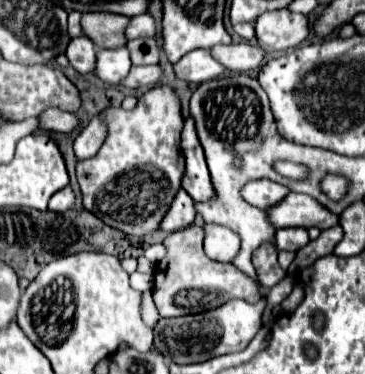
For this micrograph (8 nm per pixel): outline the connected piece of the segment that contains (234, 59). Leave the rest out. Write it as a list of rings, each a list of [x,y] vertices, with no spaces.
[[[247,42],[241,44],[227,44],[227,46],[213,46],[211,56],[221,62],[227,70],[233,72],[247,72],[261,64],[265,52],[259,46],[251,46]]]

